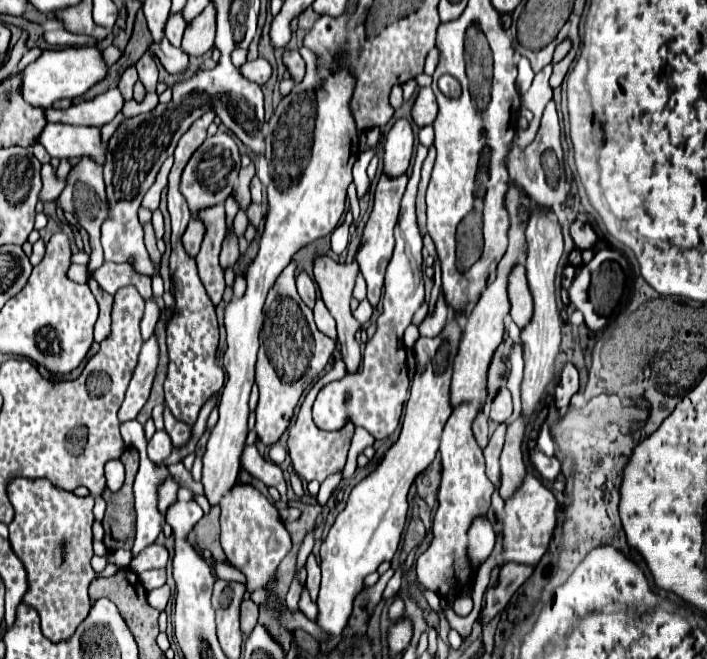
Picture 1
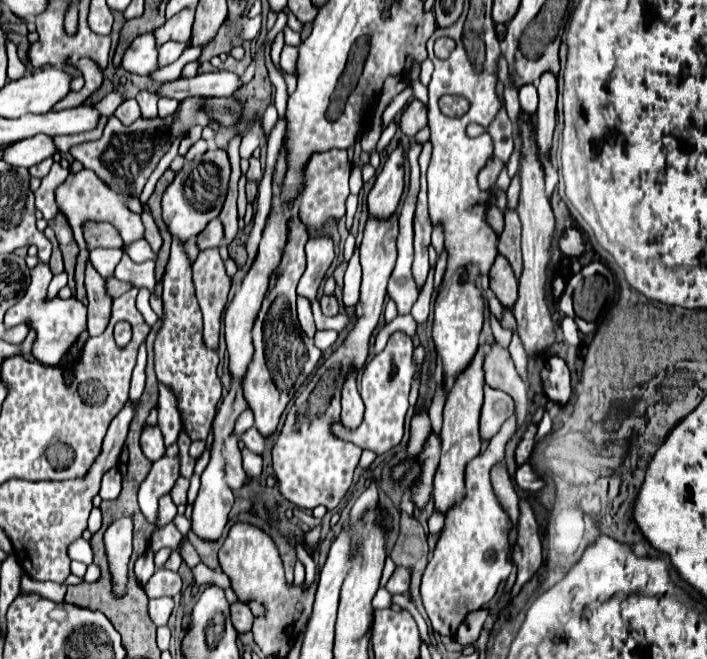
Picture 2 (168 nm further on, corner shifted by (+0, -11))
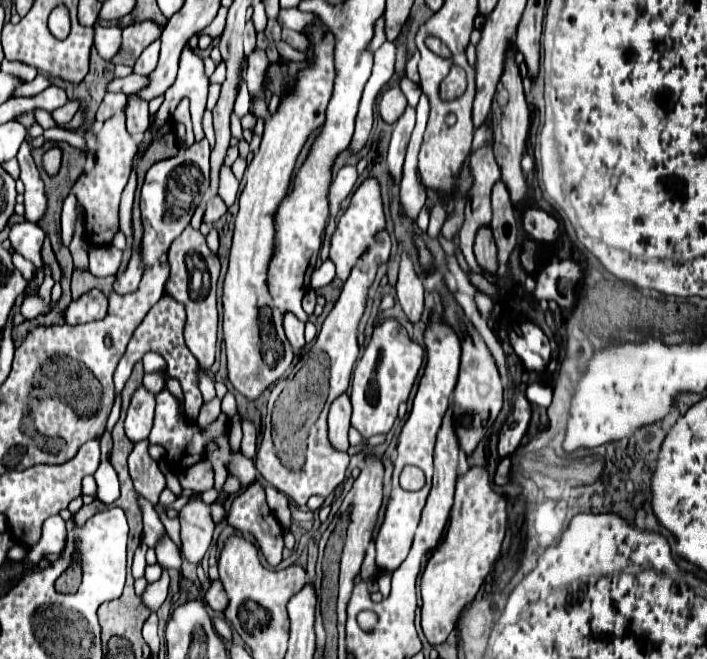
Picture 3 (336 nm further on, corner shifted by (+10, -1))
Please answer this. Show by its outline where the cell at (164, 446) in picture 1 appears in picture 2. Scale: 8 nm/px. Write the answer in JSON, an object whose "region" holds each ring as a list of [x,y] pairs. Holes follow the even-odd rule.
{"region":[[[145,426],[143,428],[143,432],[141,432],[141,450],[151,462],[165,456],[163,434],[161,434],[159,426]]]}

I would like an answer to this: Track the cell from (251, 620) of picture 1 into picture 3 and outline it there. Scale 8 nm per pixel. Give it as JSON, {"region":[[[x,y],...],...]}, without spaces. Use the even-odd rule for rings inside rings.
{"region":[[[211,582],[211,588],[207,592],[207,604],[215,610],[215,612],[223,612],[229,606],[229,598],[221,586],[221,582]]]}

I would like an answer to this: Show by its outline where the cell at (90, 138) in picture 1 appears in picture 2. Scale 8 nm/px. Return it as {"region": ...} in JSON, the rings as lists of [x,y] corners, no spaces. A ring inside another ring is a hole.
{"region":[[[31,136],[27,140],[19,140],[3,150],[1,160],[15,168],[31,168],[45,158],[51,158],[57,152],[51,136]]]}

